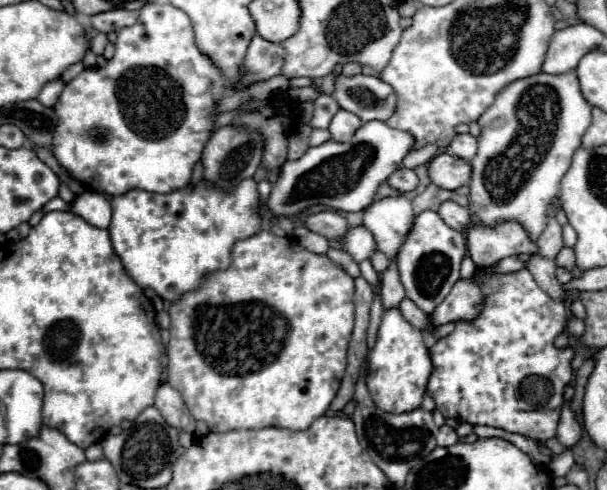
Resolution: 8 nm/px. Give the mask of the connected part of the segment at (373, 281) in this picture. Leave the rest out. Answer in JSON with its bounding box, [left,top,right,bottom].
[359,260,381,288]

